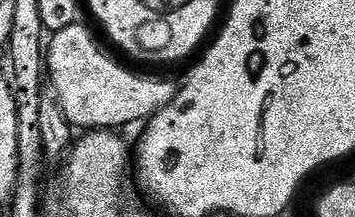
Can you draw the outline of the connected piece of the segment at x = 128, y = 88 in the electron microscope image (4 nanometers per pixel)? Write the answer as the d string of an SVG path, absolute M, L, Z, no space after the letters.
M83 23L65 27L50 40L51 46L45 52L45 77L55 88L54 104L59 106L64 119L76 130L119 131L122 125L146 122L176 95L177 85L173 82L130 73L113 58L106 57Z

